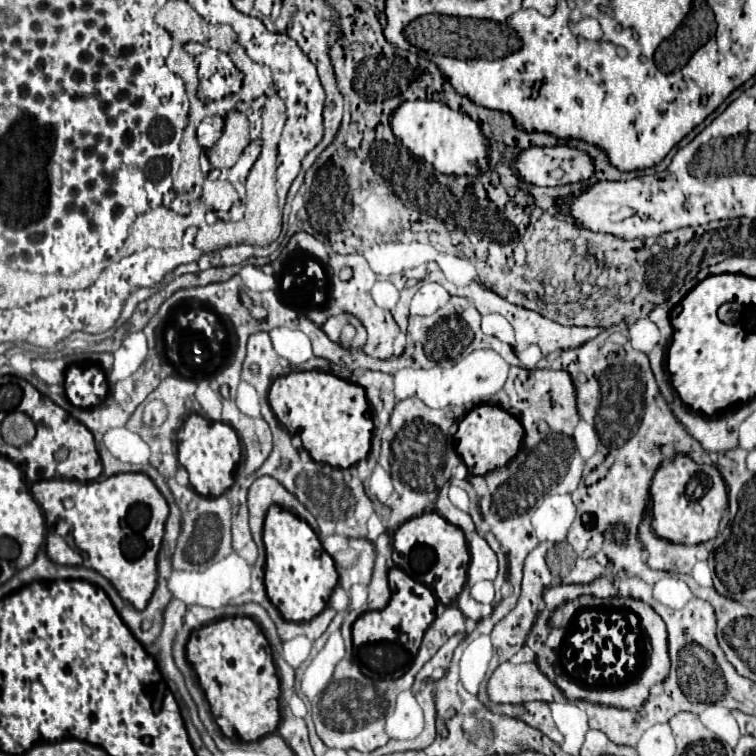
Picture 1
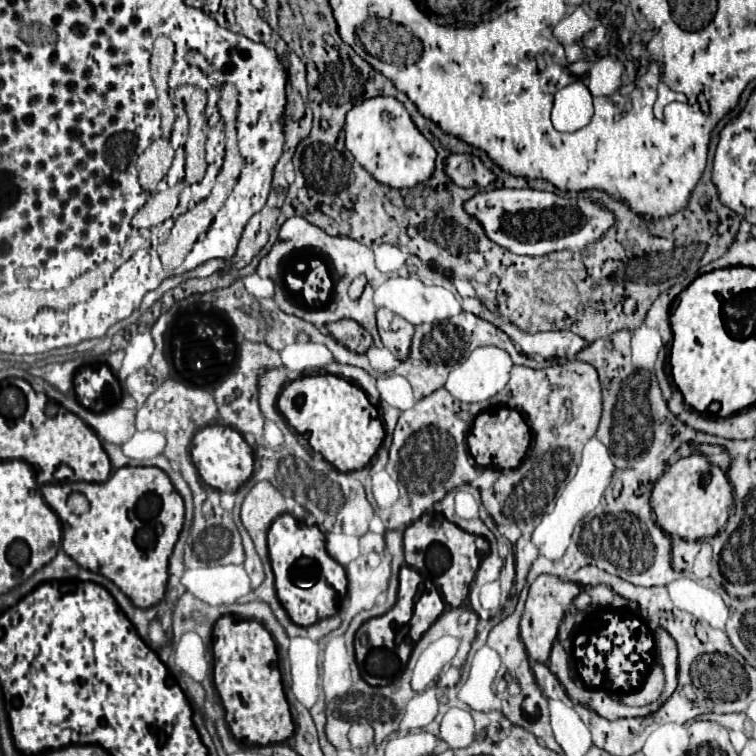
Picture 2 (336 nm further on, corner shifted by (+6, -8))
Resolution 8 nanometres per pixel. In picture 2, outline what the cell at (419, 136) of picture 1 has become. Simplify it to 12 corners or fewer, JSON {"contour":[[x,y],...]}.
{"contour":[[405,106],[353,108],[345,146],[377,182],[413,188],[437,152]]}

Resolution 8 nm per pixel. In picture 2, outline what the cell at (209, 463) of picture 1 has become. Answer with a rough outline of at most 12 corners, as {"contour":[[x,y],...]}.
{"contour":[[205,426],[191,456],[203,482],[237,492],[253,450],[237,430]]}

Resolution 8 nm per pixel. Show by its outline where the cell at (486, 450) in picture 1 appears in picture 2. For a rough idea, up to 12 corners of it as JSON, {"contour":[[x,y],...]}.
{"contour":[[489,408],[467,436],[473,460],[517,468],[531,430],[517,410]]}

